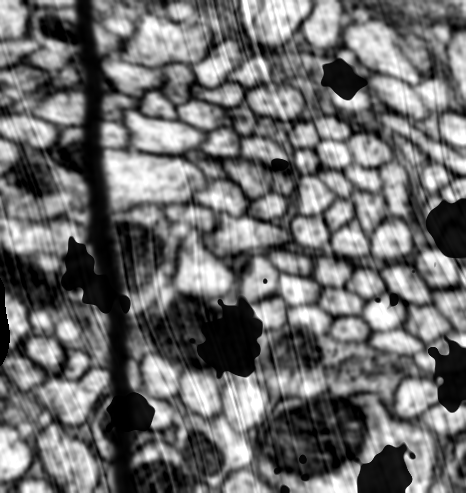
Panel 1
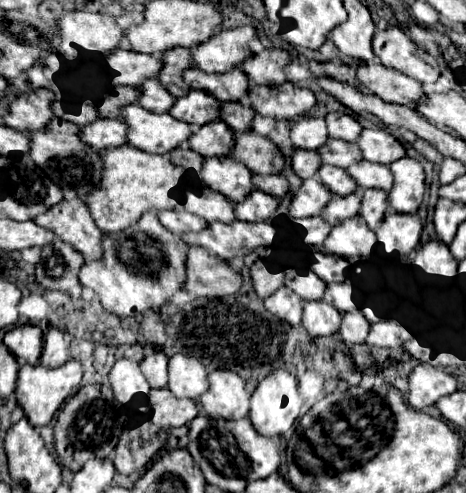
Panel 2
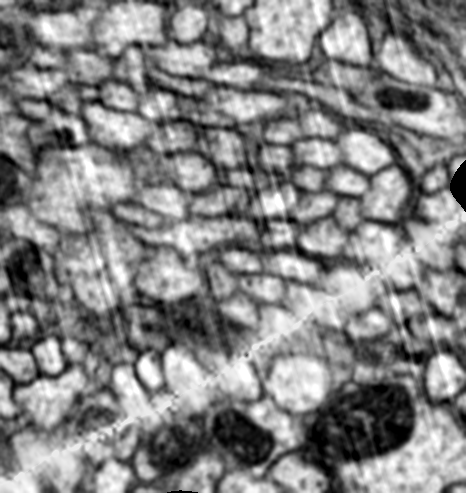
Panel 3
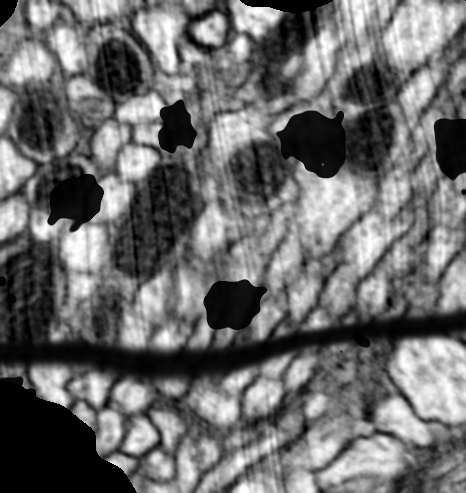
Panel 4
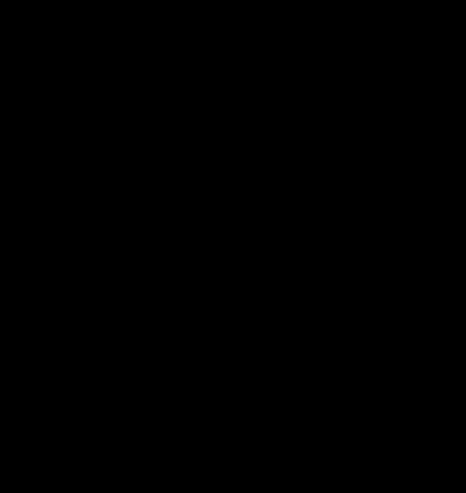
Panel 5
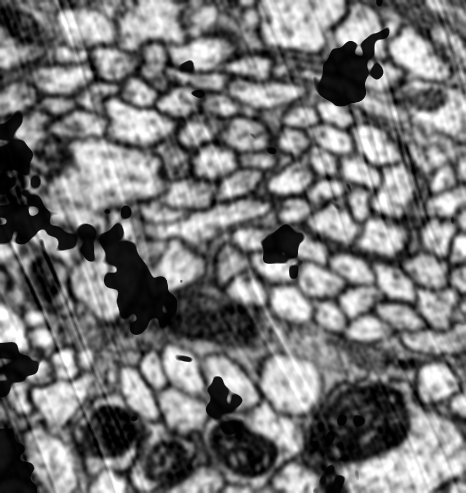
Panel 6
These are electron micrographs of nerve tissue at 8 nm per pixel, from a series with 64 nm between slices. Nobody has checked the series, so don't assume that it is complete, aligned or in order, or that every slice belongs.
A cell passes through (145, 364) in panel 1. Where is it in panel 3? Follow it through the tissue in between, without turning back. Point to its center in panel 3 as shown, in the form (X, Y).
(185, 374)

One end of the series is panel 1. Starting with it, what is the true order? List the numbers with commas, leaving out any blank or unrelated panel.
1, 4, 2, 6, 3

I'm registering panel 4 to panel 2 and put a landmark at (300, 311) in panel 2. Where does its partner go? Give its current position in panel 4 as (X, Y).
(148, 306)

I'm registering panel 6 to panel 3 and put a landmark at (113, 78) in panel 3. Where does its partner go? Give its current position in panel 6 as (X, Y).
(126, 73)

